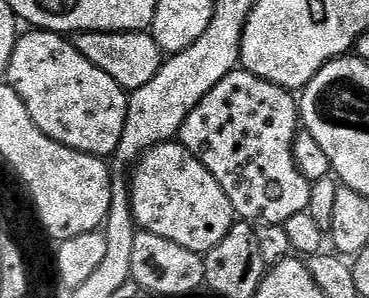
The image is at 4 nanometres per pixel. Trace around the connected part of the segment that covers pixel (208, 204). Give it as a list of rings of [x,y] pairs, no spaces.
[[[180,142],[157,144],[146,152],[132,169],[129,180],[130,208],[136,227],[142,232],[159,234],[192,252],[206,253],[223,238],[235,222],[235,213],[223,186],[211,178],[207,166]]]

